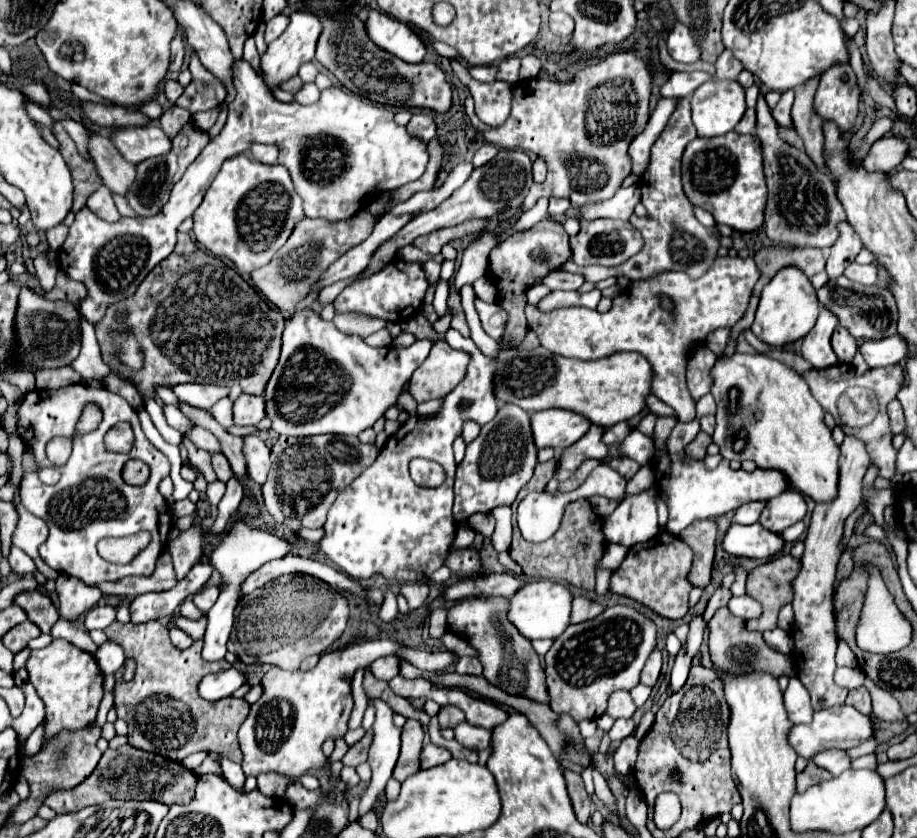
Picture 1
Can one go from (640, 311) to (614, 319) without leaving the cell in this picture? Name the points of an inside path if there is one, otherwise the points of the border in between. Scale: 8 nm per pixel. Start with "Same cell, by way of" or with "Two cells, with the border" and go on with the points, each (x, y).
Same cell, by way of (627, 317)

